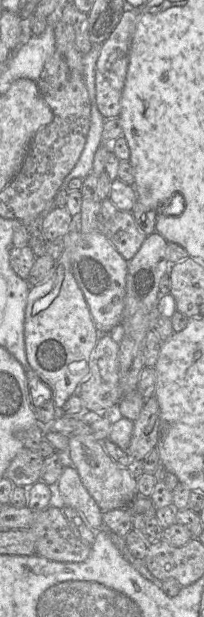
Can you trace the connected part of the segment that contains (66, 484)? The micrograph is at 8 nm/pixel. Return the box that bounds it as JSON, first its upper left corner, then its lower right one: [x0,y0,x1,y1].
[57,467,103,530]

